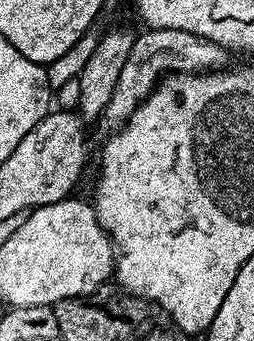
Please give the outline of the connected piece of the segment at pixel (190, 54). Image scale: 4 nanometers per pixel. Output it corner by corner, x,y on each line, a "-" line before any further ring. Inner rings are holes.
148,28
144,32
136,36
133,51
129,51
129,59
125,59
121,79
117,79
117,91
113,91
113,99
109,99
105,110
105,121
111,127
118,127
127,121
129,115
133,115
135,108
153,92
164,75
218,71
228,64
228,50
189,31

